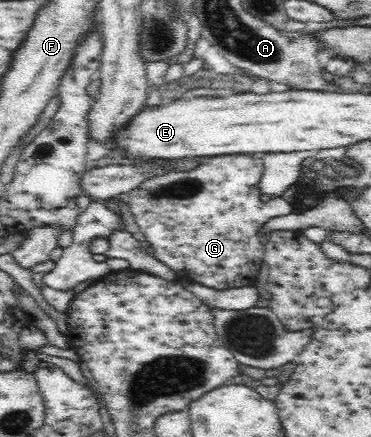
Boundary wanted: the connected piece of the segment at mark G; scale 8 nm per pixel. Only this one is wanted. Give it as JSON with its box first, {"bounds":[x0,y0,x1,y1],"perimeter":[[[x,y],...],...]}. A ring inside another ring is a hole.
{"bounds":[128,155,295,291],"perimeter":[[[238,155],[208,157],[194,170],[168,170],[160,176],[141,182],[138,188],[128,193],[130,212],[136,226],[150,242],[154,250],[153,255],[173,271],[190,274],[190,280],[199,282],[204,291],[254,285],[256,273],[263,264],[259,226],[267,218],[284,216],[295,211],[293,205],[283,197],[274,197],[269,201],[261,200],[262,194],[255,186],[260,175],[260,160],[249,160]]]}

